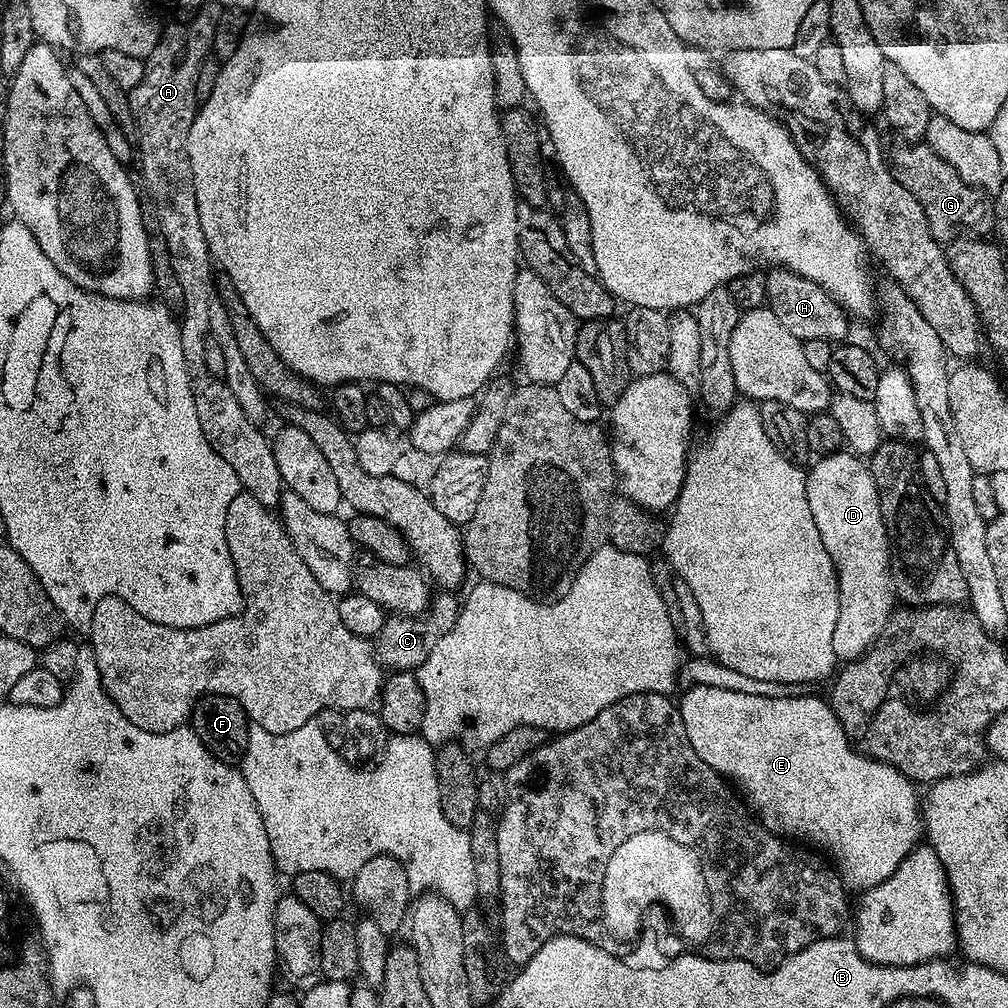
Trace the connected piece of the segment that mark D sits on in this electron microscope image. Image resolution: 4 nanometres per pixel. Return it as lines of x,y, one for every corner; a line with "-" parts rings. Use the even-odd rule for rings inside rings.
847,450
819,457
815,463
804,477
806,502
810,502
822,546
836,567
840,609
838,626
834,626
834,654
837,661
847,662
858,659
872,646
892,616
892,553
888,551
888,531
871,467

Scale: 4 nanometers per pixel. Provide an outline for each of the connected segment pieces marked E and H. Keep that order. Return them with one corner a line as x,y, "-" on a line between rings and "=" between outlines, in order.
700,685
687,689
683,695
684,697
679,697
678,707
682,714
682,722
686,726
686,738
690,738
690,746
694,746
694,754
698,754
698,758
702,758
702,762
706,762
706,766
710,766
725,780
735,785
739,795
746,801
747,807
755,813
765,828
769,828
771,832
781,838
795,838
805,845
815,846
821,853
827,854
836,871
840,873
841,880
849,889
867,890
878,886
878,882
888,878
911,854
912,849
921,843
922,800
919,795
916,797
917,785
906,779
894,766
883,764
881,760
871,760
869,756
857,752
852,746
852,741
848,739
848,735
842,730
831,703
827,699
819,700
818,697
807,696
807,694
770,698
754,694
738,694
734,690
718,690
718,686
=
773,267
765,275
767,307
778,314
778,322
794,334
794,338
805,340
826,340
840,342
845,339
848,332
849,313
839,304
829,292
821,286
802,278
797,272
791,272
789,268

